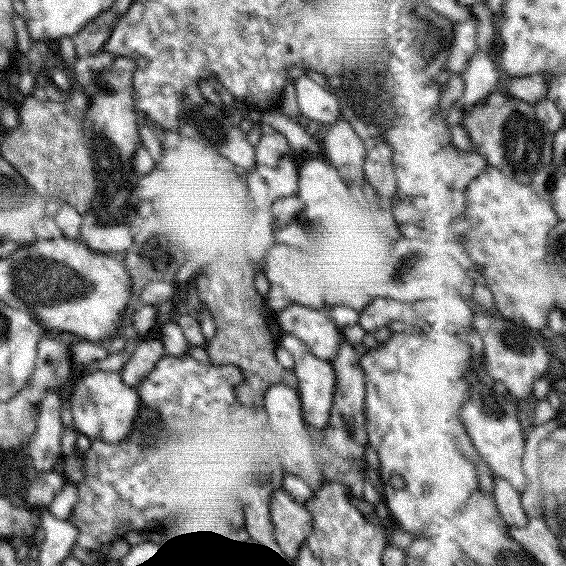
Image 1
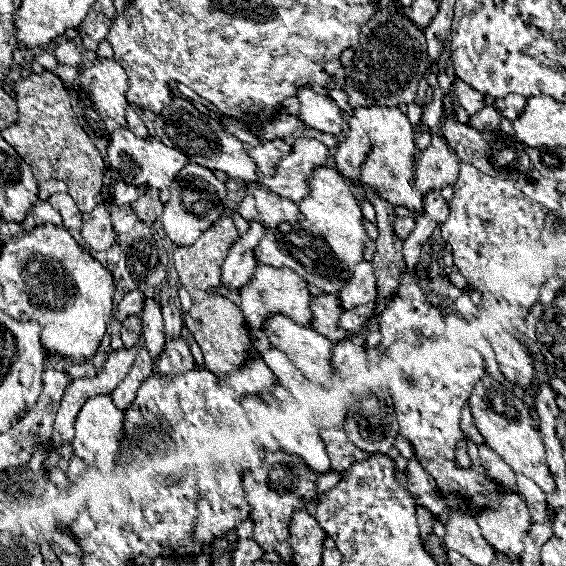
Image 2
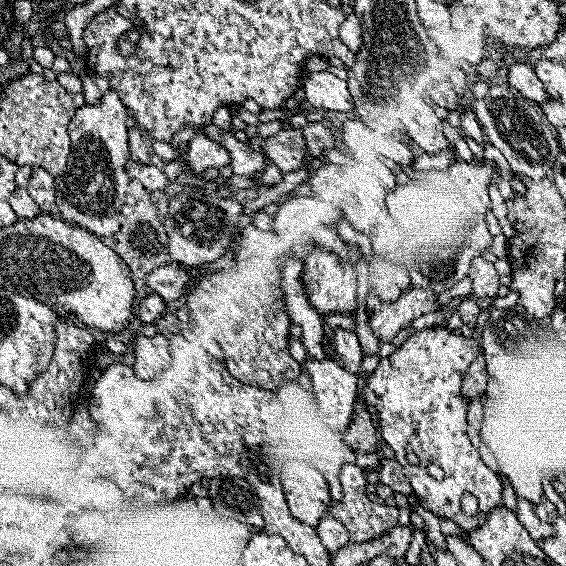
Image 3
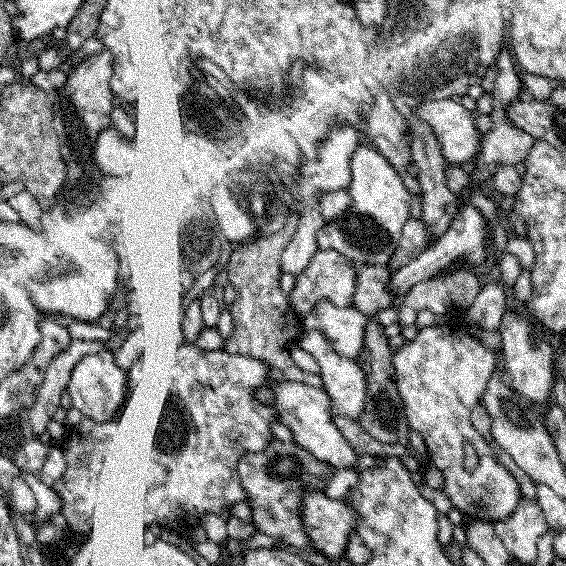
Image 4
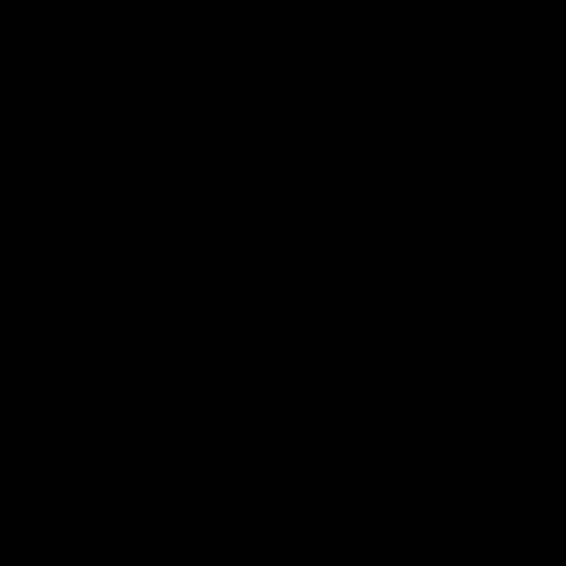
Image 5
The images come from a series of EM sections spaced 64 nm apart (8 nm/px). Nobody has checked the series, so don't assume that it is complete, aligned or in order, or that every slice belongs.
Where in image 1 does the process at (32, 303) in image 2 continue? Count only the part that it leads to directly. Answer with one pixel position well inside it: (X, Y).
(76, 291)

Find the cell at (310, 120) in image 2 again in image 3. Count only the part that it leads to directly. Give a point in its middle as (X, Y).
(328, 92)

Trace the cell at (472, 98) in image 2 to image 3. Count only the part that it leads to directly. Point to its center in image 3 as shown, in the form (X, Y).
(522, 78)

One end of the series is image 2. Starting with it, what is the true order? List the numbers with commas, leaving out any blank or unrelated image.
2, 4, 1, 3

